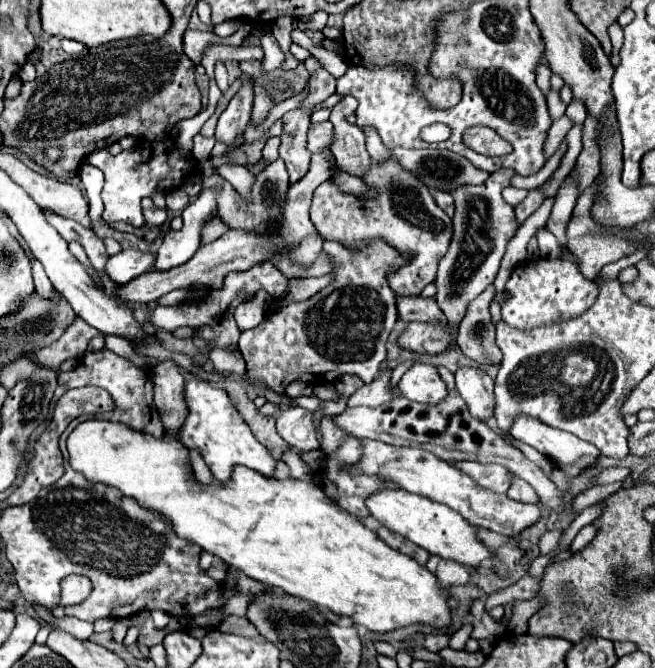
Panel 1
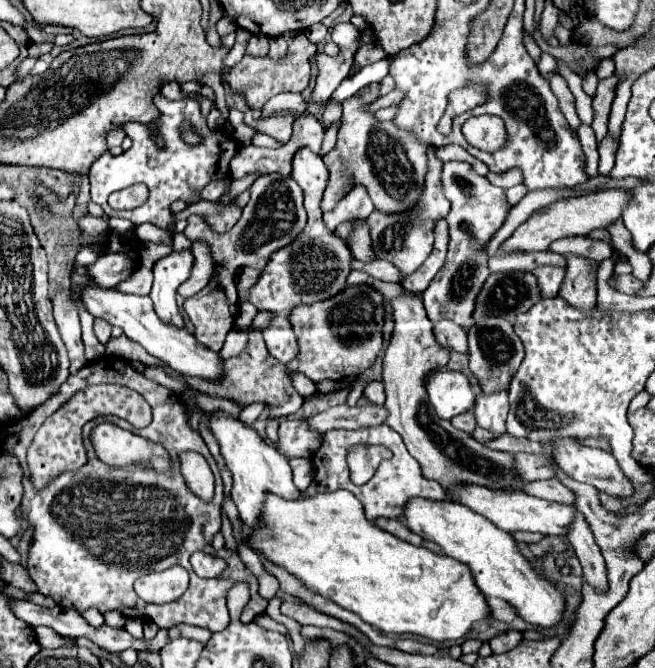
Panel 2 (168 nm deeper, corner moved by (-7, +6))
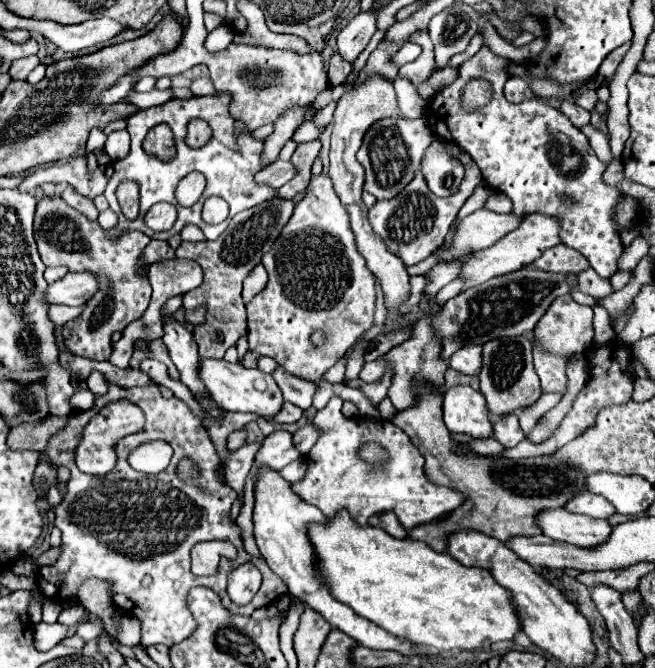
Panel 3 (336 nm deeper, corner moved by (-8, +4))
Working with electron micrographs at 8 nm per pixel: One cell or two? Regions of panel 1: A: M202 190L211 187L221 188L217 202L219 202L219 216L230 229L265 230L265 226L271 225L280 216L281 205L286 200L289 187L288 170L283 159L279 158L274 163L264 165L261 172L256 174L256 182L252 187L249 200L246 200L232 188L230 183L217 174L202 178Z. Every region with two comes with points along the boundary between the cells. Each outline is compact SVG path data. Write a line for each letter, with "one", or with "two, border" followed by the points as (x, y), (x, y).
A: one

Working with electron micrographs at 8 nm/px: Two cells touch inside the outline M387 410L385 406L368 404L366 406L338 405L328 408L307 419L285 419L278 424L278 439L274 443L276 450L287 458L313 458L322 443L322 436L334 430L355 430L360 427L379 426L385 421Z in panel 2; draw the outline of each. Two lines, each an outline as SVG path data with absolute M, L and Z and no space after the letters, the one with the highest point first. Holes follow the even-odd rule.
M370 403L366 406L349 407L344 404L330 407L307 418L307 424L311 431L323 436L334 430L355 430L360 427L379 426L386 417L387 410L382 405Z
M285 419L278 424L276 450L287 458L313 458L322 443L322 436L311 431L307 419Z

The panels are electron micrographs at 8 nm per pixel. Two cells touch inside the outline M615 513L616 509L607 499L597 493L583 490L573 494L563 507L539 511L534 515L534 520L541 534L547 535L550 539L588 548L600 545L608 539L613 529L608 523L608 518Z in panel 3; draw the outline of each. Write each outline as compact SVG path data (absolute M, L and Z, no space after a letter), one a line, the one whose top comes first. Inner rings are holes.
M588 490L573 494L572 498L569 498L569 501L565 502L563 509L572 513L604 520L608 520L611 515L617 513L614 506L611 505L607 499Z
M563 507L543 509L534 520L541 534L582 548L604 543L613 529L608 520L572 513Z

